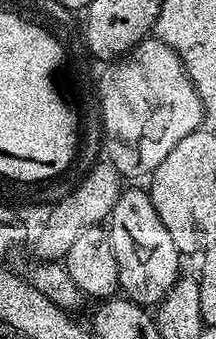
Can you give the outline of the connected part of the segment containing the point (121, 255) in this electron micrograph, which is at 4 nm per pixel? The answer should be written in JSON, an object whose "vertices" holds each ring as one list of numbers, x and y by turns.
{"vertices":[[123,189,107,220,106,229,110,248,114,248,114,260,120,269,120,290,140,306,159,306,181,273,182,255,178,248,174,248,174,239,170,232,166,232,166,224,162,224,158,208,154,208,151,193,147,189]]}

